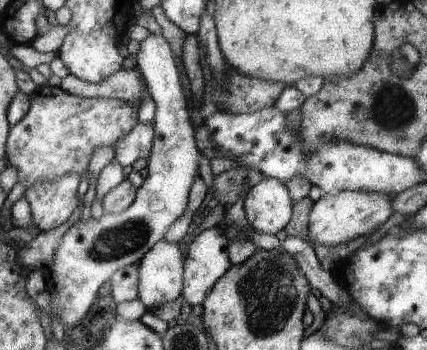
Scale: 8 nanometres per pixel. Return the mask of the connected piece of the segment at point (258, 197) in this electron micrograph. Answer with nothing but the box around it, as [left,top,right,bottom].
[244,177,293,235]

